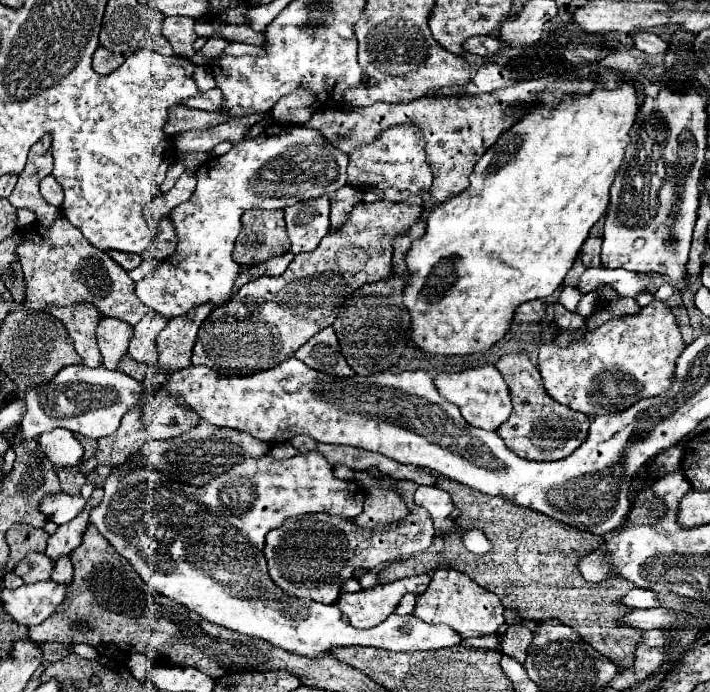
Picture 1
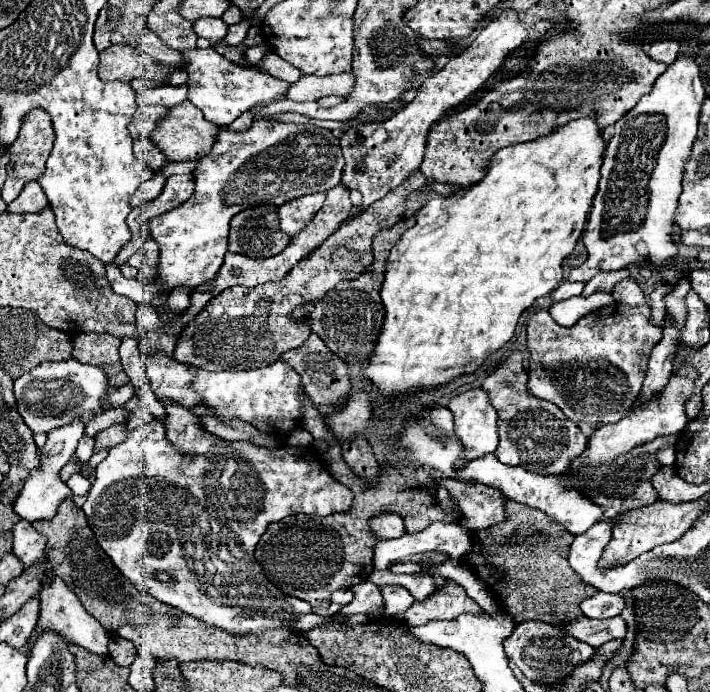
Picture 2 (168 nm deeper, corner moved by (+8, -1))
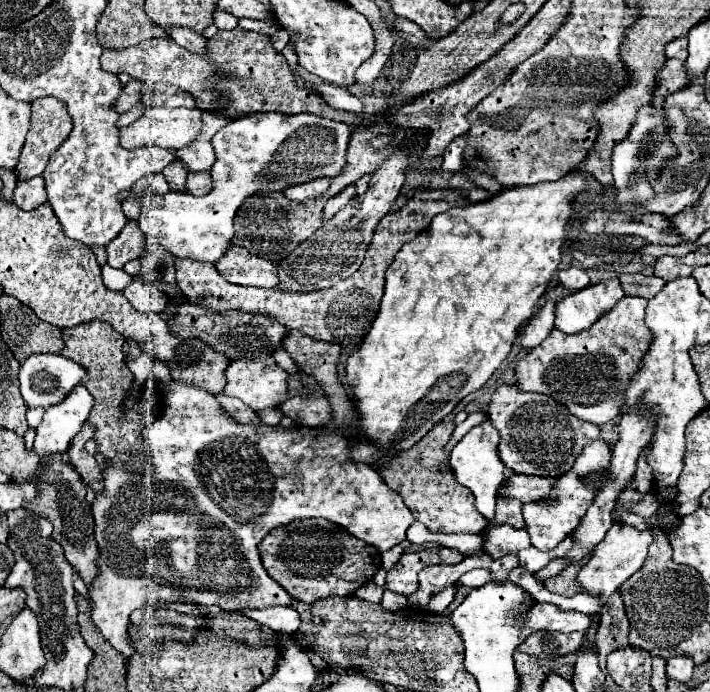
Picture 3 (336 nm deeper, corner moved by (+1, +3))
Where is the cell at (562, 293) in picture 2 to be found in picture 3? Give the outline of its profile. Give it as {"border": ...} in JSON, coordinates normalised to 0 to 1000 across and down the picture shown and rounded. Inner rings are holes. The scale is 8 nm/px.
{"border":[[[769,436],[738,471],[738,480],[732,486],[735,503],[752,503],[772,488],[775,474],[780,474],[780,436]]]}

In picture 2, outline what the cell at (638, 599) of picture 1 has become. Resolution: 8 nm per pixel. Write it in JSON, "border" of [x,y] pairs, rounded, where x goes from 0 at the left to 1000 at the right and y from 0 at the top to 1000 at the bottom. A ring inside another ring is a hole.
{"border":[[[841,855],[838,861],[818,870],[818,882],[830,893],[863,893],[872,890],[880,879],[880,864],[872,858]]]}

